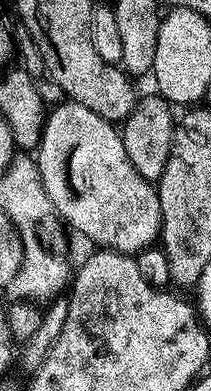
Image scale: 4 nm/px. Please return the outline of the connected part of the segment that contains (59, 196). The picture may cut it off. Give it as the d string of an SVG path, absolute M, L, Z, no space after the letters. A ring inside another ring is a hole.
M74 102L56 103L48 111L47 120L43 124L37 163L42 191L47 191L44 192L46 199L53 202L56 213L68 225L71 223L81 235L88 236L95 246L113 252L138 254L160 239L163 219L158 191L150 181L141 178L133 162L129 162L120 129L112 121L101 118L93 114L93 110Z

